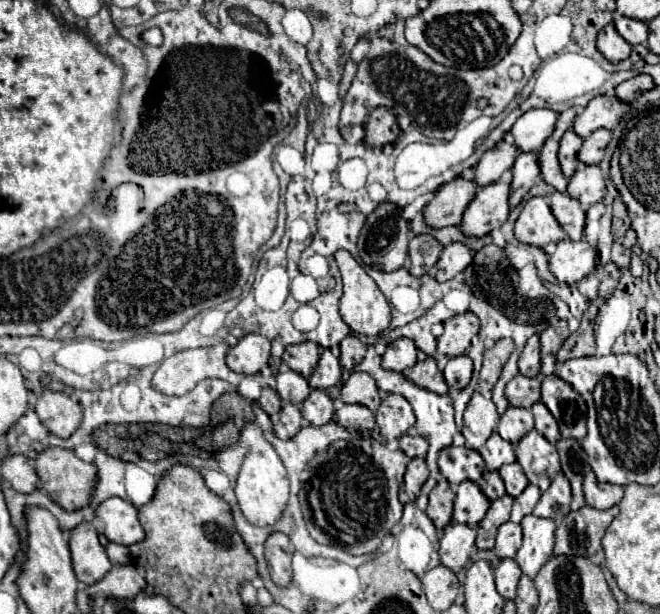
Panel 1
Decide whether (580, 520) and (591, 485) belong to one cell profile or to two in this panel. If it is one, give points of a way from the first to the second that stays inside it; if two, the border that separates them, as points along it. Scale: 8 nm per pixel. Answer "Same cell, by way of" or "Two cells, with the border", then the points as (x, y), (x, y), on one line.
Two cells, with the border (585, 505), (592, 506), (592, 508), (597, 508), (598, 510), (607, 510), (608, 508), (612, 508), (612, 506), (618, 505)

